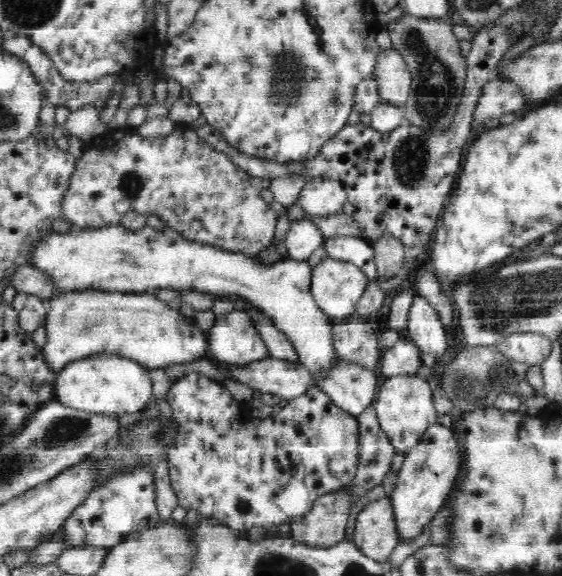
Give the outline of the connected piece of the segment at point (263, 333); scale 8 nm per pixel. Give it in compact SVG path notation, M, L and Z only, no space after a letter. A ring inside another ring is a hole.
M245 305L243 310L251 316L251 321L257 329L258 335L267 345L269 356L275 359L285 360L291 363L298 362L298 353L295 351L294 345L286 338L286 336L274 327L274 322L270 317L256 310L250 310L253 306Z

